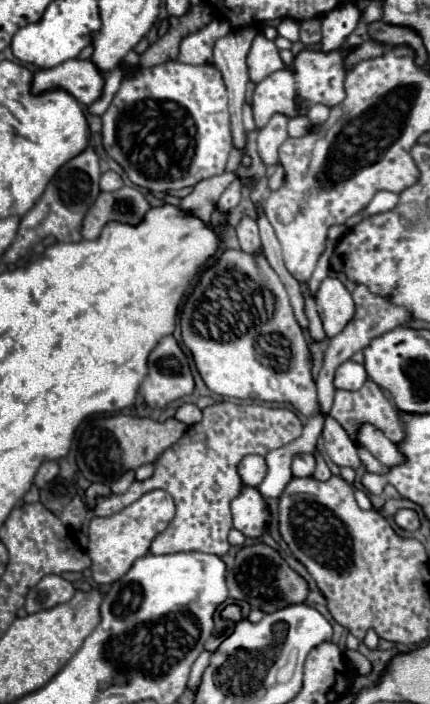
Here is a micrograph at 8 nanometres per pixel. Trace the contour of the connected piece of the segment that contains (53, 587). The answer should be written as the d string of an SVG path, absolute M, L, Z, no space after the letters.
M44 576L26 596L26 612L34 614L40 610L54 608L62 602L68 602L74 596L74 586L62 576Z

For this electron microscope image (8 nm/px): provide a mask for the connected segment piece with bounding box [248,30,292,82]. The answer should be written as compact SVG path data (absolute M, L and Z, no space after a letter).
M260 30L248 52L248 70L250 70L250 80L260 82L268 74L276 70L292 70L292 66L286 66L282 62L276 44L272 40L266 40Z

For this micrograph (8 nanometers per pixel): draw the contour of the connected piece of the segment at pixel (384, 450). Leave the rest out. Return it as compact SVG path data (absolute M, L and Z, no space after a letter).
M364 424L358 432L358 444L368 448L382 466L386 468L394 468L394 464L402 464L402 460L406 460L406 456L402 456L402 452L398 452L398 446L394 442L390 442L380 430L376 430L370 424Z

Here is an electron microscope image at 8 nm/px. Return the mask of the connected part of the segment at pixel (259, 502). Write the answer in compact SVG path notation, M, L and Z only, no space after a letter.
M244 486L240 496L232 500L232 518L234 528L246 538L260 538L266 532L266 524L270 522L264 496L256 488Z

